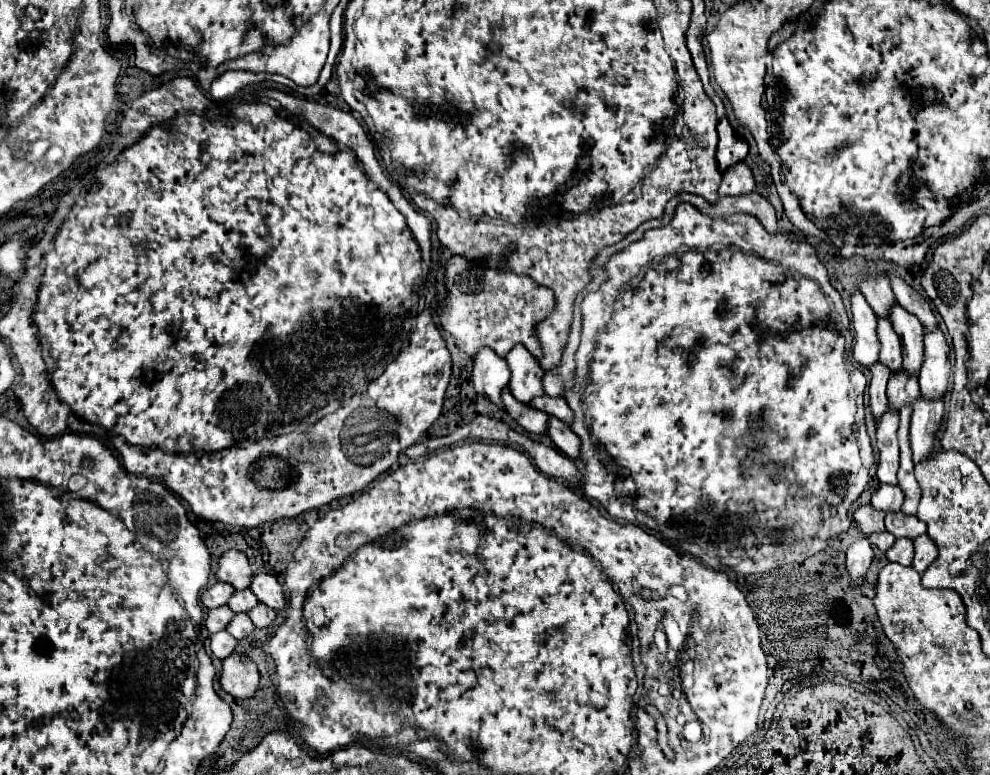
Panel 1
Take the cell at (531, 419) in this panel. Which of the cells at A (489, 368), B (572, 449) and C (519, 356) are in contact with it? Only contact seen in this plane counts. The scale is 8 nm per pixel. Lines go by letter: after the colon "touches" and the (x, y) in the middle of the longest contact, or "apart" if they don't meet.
A: touches (502, 399)
B: touches (547, 425)
C: touches (517, 399)

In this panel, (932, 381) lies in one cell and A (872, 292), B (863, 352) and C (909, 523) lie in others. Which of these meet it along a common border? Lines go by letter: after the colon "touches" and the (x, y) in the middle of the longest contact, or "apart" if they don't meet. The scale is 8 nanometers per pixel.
A: apart
B: apart
C: apart

